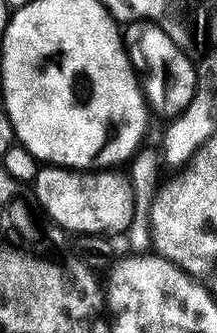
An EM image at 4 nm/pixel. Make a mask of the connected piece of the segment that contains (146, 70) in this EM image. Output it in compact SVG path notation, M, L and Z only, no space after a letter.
M135 21L124 29L126 54L130 56L131 67L137 74L146 97L146 104L153 116L173 119L181 115L184 107L192 103L192 95L198 86L198 71L191 54L181 45L172 43L159 25L152 21Z

